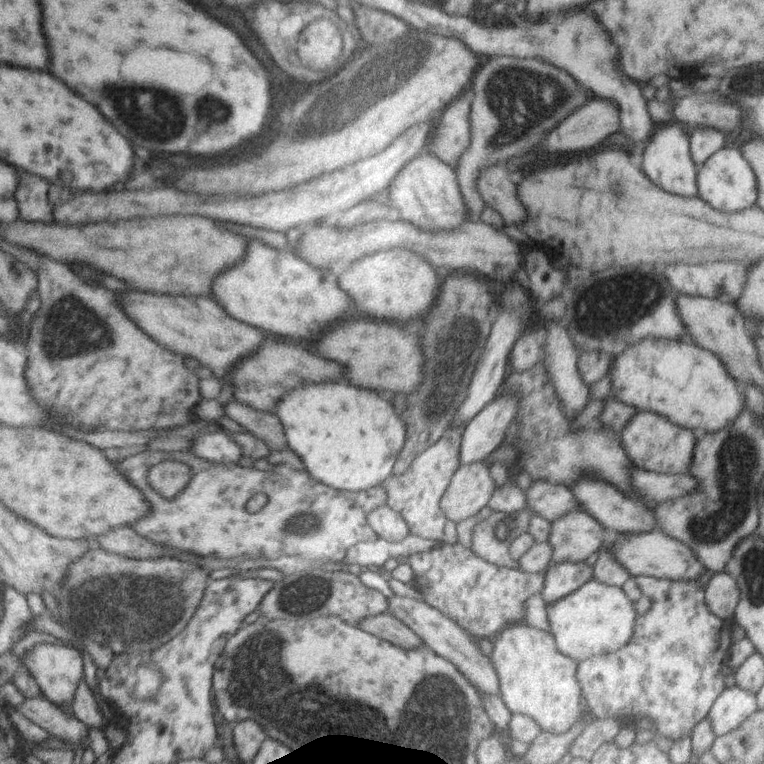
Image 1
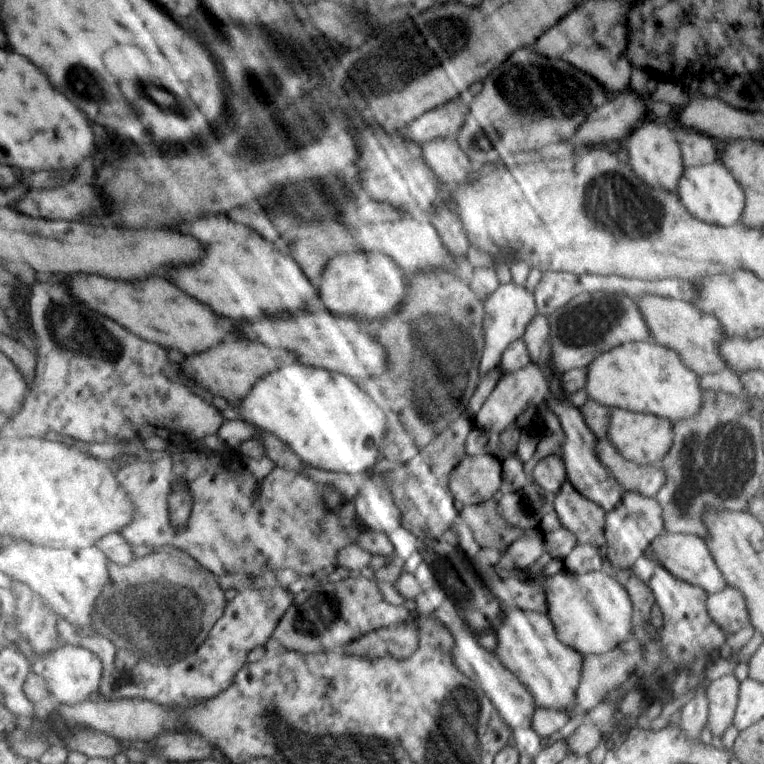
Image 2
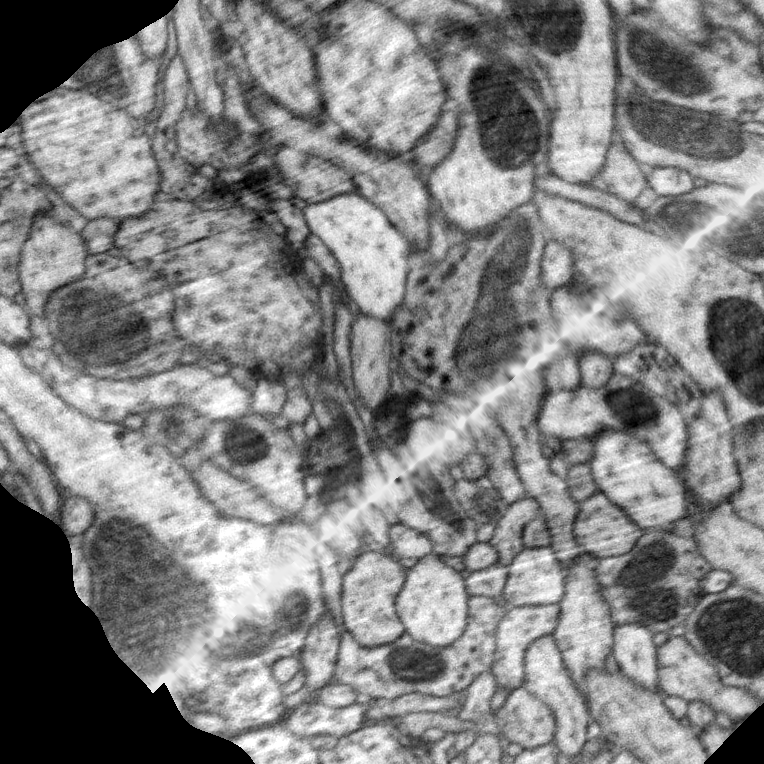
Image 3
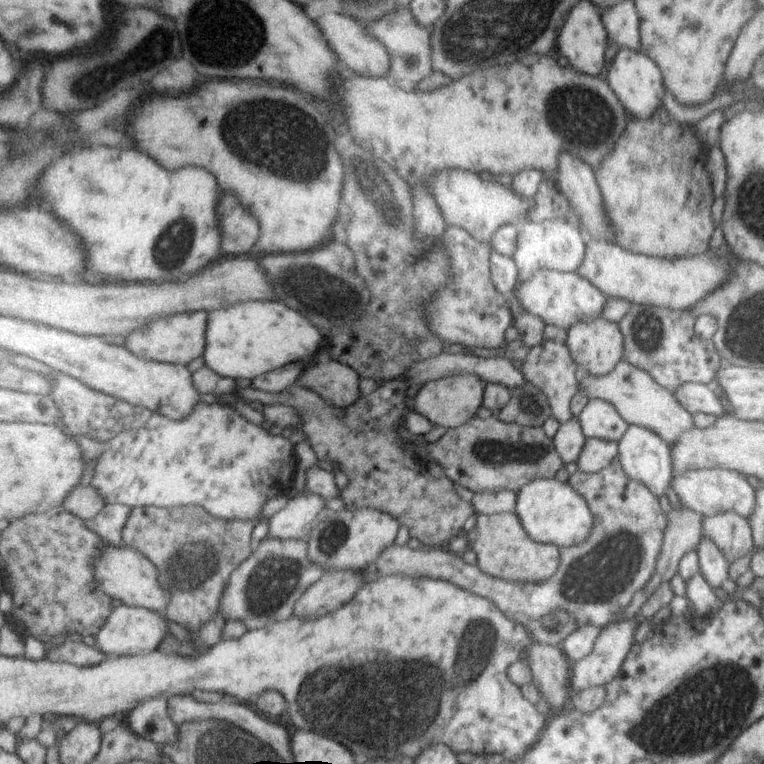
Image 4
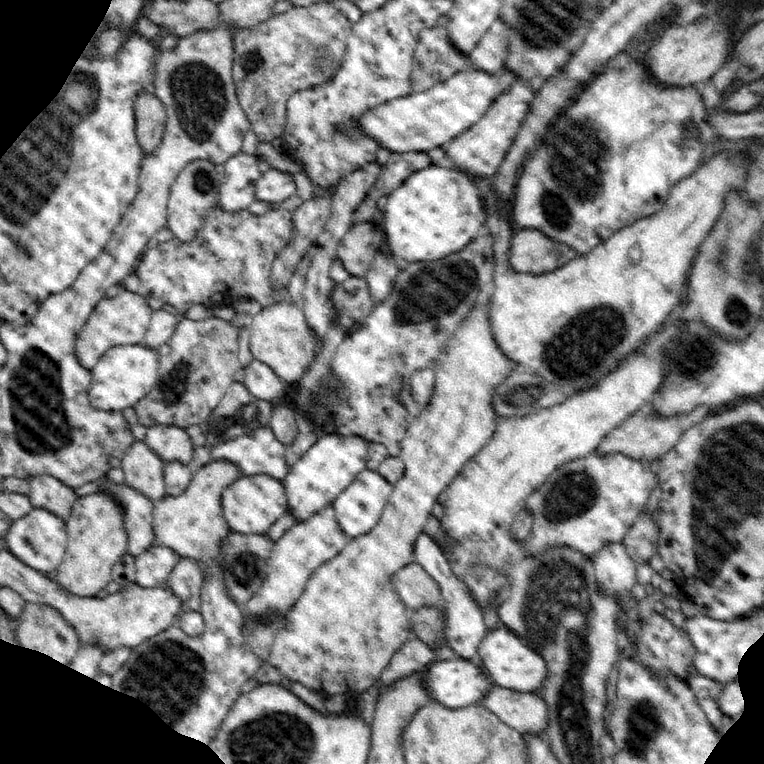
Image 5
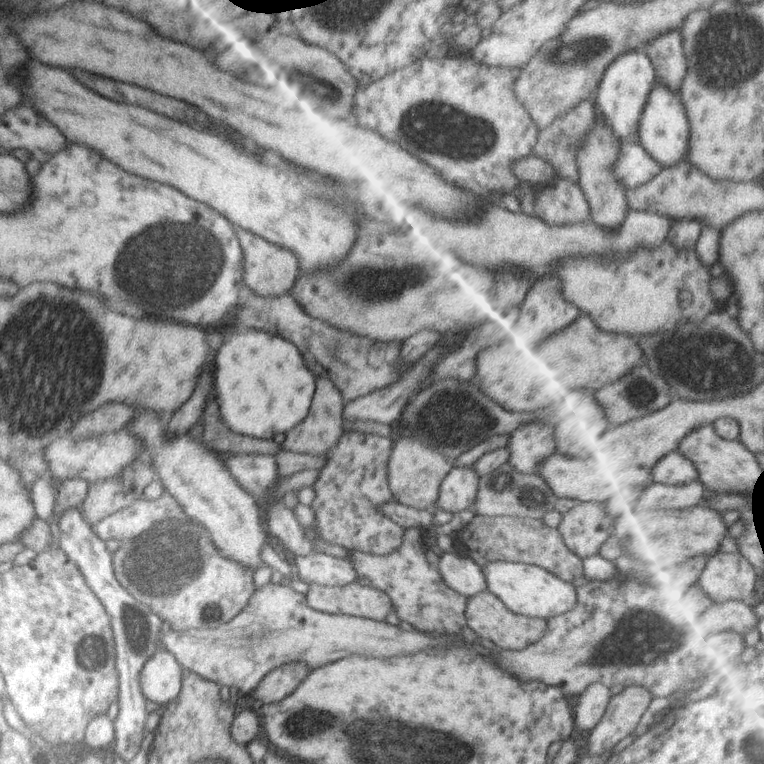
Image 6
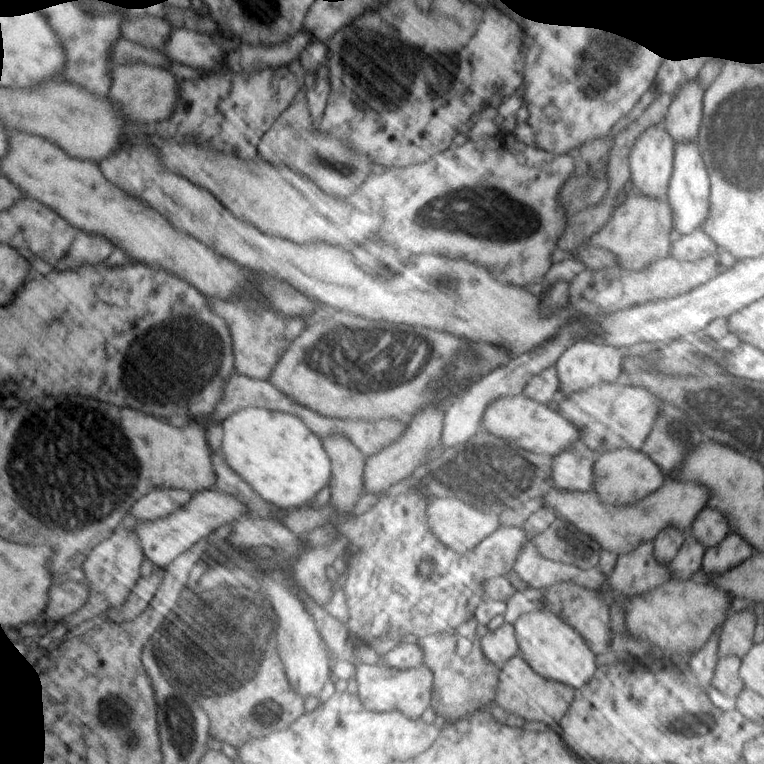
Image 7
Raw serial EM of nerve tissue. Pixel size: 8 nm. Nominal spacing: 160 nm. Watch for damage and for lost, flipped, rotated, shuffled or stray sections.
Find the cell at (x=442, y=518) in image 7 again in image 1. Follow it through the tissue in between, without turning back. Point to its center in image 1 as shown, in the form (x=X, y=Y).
(x=470, y=490)

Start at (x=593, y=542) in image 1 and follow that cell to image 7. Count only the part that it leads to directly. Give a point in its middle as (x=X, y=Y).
(x=573, y=469)

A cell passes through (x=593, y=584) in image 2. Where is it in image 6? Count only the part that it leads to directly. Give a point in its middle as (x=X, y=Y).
(x=532, y=592)

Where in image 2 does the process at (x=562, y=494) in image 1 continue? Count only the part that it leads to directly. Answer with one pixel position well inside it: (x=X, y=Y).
(x=551, y=473)

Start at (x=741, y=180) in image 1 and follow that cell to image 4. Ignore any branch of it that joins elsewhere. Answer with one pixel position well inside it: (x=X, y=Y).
(x=635, y=79)

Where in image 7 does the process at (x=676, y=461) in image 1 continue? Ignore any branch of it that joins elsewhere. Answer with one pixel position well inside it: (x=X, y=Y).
(x=623, y=476)

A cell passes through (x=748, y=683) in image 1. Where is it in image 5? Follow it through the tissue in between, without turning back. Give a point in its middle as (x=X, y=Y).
(x=127, y=618)

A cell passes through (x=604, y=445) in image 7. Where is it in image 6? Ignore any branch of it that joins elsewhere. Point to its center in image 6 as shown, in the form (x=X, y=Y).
(x=583, y=356)

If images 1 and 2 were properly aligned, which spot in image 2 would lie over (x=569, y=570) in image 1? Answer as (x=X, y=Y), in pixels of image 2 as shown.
(x=580, y=564)

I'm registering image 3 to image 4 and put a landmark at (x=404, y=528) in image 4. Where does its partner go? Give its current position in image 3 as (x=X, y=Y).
(x=309, y=502)

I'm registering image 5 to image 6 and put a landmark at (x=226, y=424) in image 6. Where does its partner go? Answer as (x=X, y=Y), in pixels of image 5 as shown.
(x=423, y=161)

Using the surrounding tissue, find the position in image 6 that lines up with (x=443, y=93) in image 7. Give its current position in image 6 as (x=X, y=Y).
(x=396, y=5)

